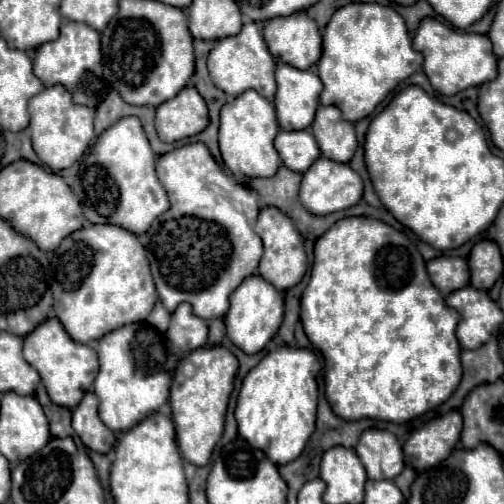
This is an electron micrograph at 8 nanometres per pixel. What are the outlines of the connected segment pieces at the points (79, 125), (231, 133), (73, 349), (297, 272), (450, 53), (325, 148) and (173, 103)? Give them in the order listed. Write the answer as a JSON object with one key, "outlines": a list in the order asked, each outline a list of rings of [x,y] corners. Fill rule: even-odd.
{"outlines":[[[[63,85],[45,87],[41,93],[31,97],[29,101],[29,113],[31,113],[31,141],[37,157],[49,165],[53,171],[67,169],[75,161],[83,157],[87,151],[91,139],[93,139],[93,115],[95,111],[87,105],[73,103],[71,93]]],[[[253,89],[241,93],[233,101],[221,107],[219,125],[219,149],[223,161],[231,173],[243,173],[247,177],[271,177],[281,165],[279,153],[273,147],[273,139],[279,131],[275,107],[271,101],[255,93]]],[[[55,317],[43,321],[25,337],[23,357],[41,375],[41,381],[51,401],[61,407],[69,407],[69,409],[75,409],[83,393],[89,391],[95,379],[95,373],[97,373],[97,367],[99,367],[97,353],[83,343],[71,341],[71,337],[67,337],[67,331],[63,329],[63,325],[59,325],[59,319]]],[[[263,207],[255,225],[257,235],[263,241],[265,253],[259,263],[259,275],[279,291],[287,291],[301,281],[307,269],[307,255],[303,251],[303,239],[295,229],[295,223],[275,207]]],[[[425,17],[413,37],[413,49],[423,53],[423,71],[435,91],[441,95],[455,95],[467,87],[477,87],[497,77],[497,57],[487,35],[457,31],[437,17]]],[[[319,105],[315,113],[315,121],[311,125],[311,133],[319,143],[321,155],[331,157],[333,161],[349,163],[357,149],[355,129],[351,121],[345,121],[337,107]]],[[[185,87],[171,101],[157,107],[155,127],[159,139],[175,143],[185,137],[201,133],[209,123],[207,105],[195,87]]]]}

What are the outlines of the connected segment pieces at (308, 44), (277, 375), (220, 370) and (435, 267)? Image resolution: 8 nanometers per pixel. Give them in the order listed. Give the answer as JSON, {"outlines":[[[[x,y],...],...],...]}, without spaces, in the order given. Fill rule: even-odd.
{"outlines":[[[[305,11],[265,23],[263,39],[271,55],[295,69],[311,69],[321,57],[321,33]]],[[[281,345],[269,351],[243,379],[237,395],[235,419],[239,435],[261,449],[275,465],[285,465],[301,455],[315,429],[317,373],[321,365],[311,349]]],[[[223,345],[199,347],[181,359],[173,371],[169,405],[173,411],[173,423],[177,433],[177,447],[193,465],[207,465],[215,443],[223,435],[225,411],[229,395],[233,391],[233,377],[237,373],[237,357]]],[[[435,257],[427,261],[427,273],[443,297],[469,283],[467,259],[463,257]]]]}

